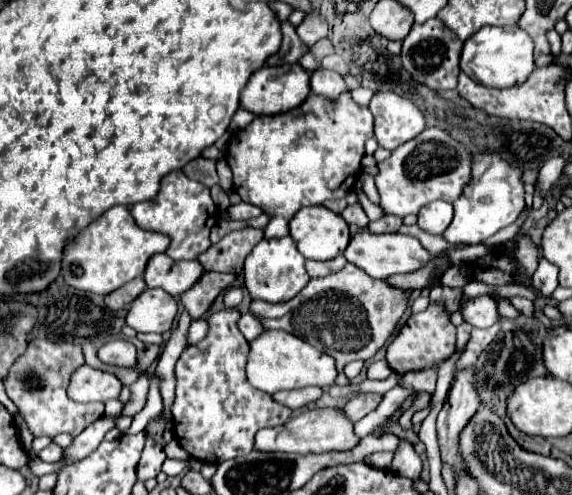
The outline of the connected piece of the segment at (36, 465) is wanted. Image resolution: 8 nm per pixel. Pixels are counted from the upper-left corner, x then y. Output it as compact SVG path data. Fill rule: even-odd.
M39 458L37 460L30 460L28 465L30 466L31 472L37 477L41 477L52 472L59 472L59 470L63 468L63 462L50 464L43 462Z

